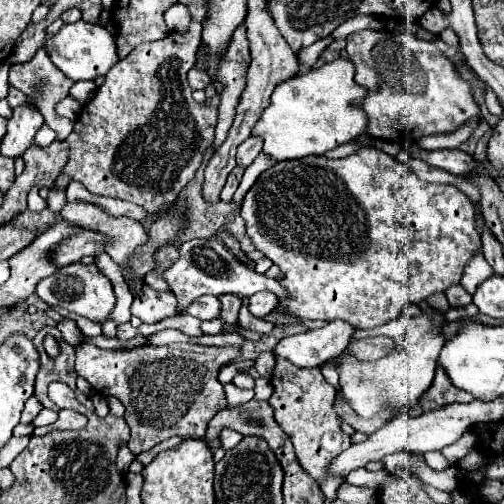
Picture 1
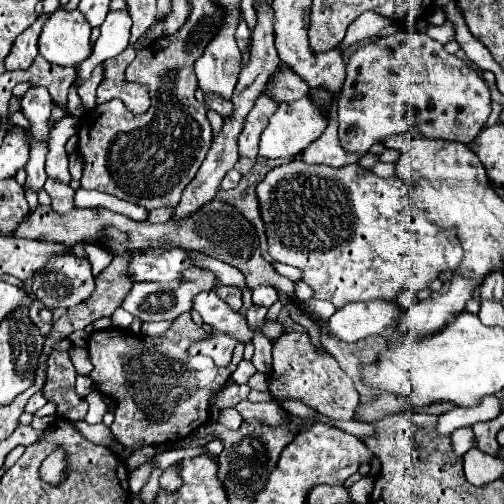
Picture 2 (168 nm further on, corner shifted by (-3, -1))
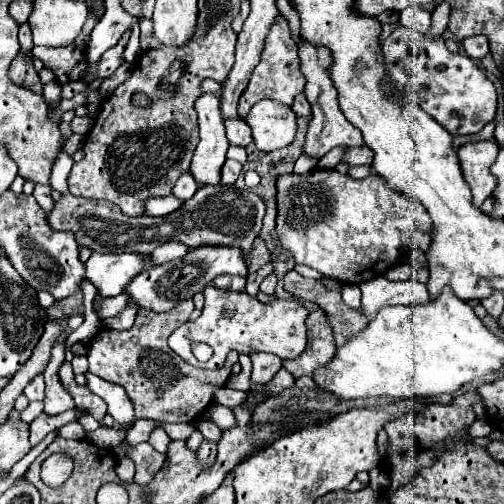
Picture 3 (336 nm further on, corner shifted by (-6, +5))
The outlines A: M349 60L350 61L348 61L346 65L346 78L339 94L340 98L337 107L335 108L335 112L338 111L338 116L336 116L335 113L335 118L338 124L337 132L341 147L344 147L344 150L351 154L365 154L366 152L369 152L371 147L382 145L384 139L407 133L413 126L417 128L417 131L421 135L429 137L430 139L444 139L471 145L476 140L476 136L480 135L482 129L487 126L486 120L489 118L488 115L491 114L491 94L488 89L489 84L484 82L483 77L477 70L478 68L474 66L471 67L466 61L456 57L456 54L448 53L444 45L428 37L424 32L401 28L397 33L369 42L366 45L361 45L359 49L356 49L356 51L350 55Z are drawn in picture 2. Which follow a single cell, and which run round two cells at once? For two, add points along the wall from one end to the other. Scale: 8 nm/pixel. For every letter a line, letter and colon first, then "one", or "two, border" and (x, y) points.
A: one

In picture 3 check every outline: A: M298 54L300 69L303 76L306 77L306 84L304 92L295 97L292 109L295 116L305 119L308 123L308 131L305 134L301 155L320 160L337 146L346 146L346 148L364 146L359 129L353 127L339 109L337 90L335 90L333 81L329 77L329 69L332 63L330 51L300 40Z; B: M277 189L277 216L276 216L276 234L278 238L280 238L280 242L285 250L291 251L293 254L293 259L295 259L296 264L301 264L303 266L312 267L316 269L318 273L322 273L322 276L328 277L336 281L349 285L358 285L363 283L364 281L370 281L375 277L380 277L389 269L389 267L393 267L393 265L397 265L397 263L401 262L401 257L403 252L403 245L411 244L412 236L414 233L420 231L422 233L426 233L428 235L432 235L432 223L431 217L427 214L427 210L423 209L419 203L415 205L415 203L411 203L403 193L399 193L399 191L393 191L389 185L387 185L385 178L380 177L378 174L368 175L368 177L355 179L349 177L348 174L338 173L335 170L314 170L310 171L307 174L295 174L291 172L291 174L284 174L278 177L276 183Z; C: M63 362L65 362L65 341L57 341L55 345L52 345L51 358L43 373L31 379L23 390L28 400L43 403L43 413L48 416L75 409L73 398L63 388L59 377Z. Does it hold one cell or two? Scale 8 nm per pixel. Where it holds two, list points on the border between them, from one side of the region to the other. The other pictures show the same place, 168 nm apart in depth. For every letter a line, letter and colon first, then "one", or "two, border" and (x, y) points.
A: two, border (304, 92), (304, 97), (311, 110), (308, 124)
B: one
C: two, border (42, 373), (45, 386), (42, 401)

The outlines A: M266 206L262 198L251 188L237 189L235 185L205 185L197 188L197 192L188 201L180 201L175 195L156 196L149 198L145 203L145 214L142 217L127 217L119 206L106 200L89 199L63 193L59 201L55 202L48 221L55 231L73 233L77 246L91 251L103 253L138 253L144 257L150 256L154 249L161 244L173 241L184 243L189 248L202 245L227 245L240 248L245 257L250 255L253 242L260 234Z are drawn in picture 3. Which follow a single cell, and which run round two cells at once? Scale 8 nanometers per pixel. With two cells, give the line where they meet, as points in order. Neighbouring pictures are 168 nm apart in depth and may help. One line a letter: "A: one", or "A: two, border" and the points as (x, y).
A: two, border (184, 202), (176, 210), (165, 216), (146, 215)

